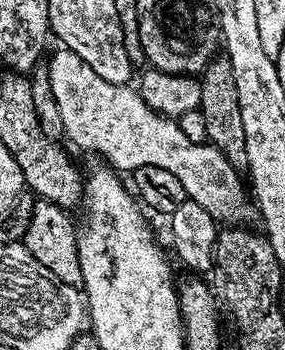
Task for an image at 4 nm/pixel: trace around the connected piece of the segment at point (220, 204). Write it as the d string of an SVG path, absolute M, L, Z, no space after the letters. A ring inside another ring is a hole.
M58 48L48 58L52 94L60 108L65 137L82 150L95 150L107 158L119 172L132 172L141 166L165 168L184 184L187 199L207 210L219 224L250 224L256 218L251 195L244 185L239 167L234 166L215 146L205 141L193 142L173 117L166 117L149 107L139 91L129 86L100 80L76 52Z

